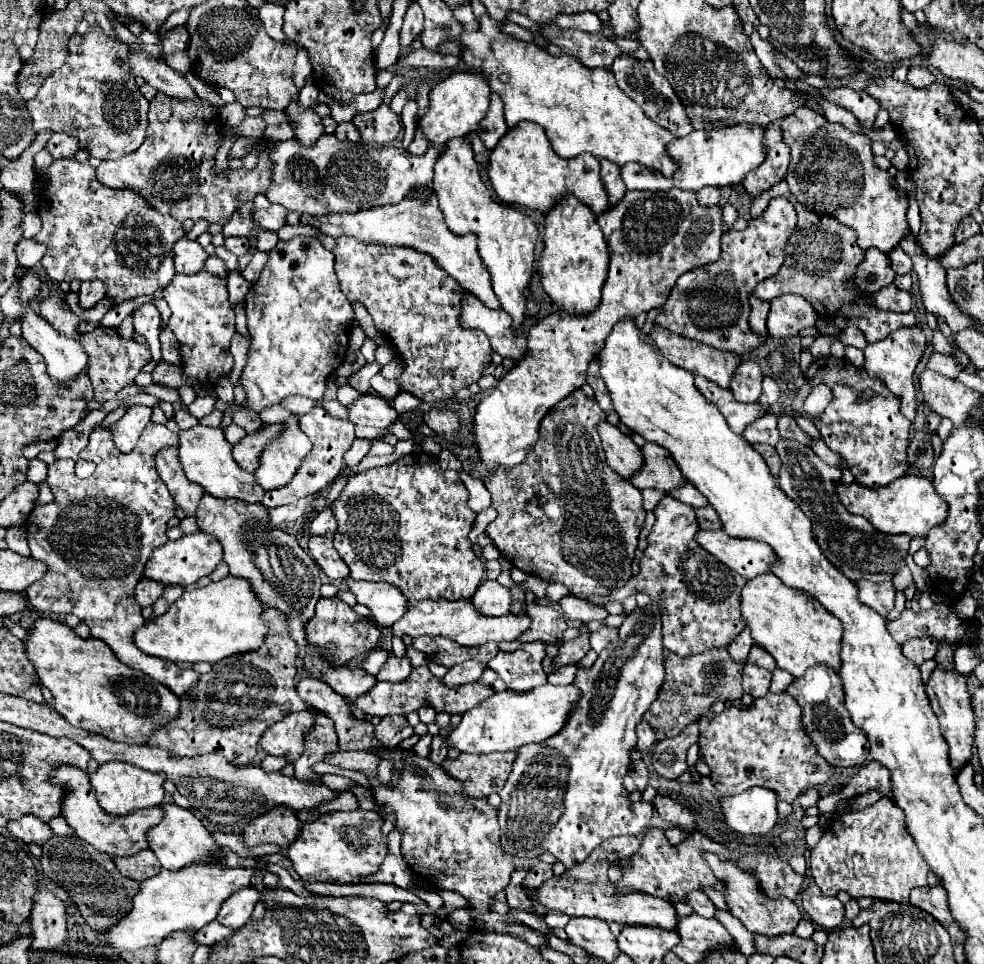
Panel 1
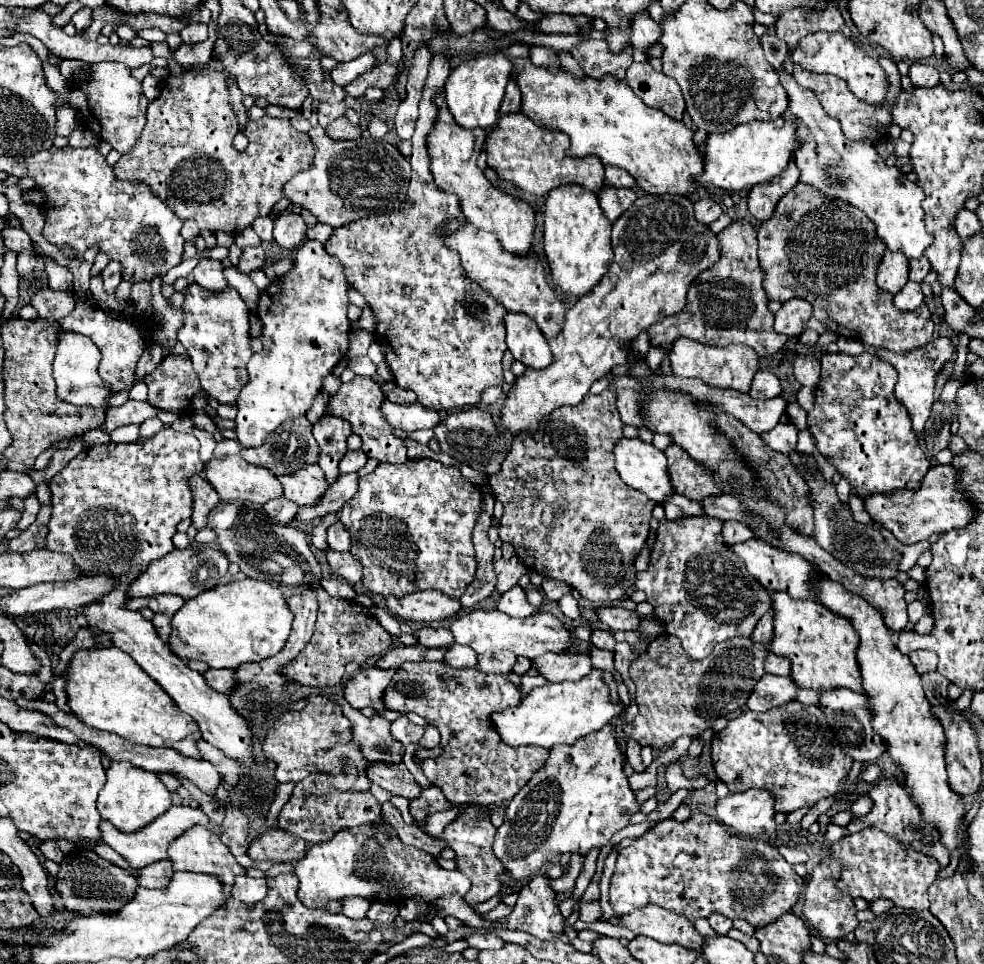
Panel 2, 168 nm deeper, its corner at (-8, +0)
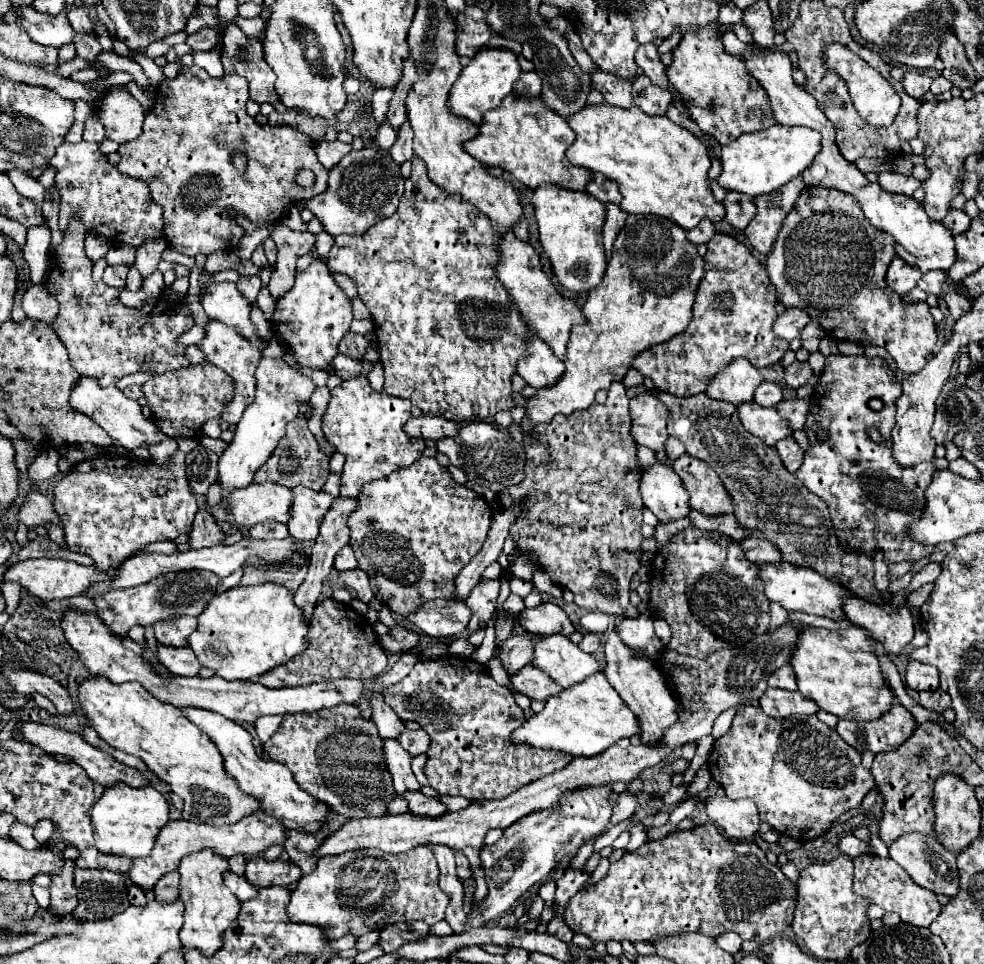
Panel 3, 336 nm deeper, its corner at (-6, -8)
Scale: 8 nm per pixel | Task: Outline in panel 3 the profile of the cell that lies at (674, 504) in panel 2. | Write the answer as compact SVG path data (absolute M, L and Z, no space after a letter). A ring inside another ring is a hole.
M690 510L688 520L694 528L698 530L716 530L722 532L726 536L730 536L734 542L736 540L746 540L748 536L744 536L744 530L740 528L740 524L736 522L736 518L732 514L720 514L720 516L704 516L696 510Z

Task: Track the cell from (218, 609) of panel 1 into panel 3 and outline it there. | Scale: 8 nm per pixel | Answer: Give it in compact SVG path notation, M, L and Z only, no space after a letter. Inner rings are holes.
M274 582L258 586L236 586L216 594L208 608L204 608L204 612L198 616L196 632L192 632L188 638L188 646L194 650L202 666L212 668L224 680L250 680L304 652L306 630L308 626L302 620L300 608L296 608L296 604L292 602L288 588Z

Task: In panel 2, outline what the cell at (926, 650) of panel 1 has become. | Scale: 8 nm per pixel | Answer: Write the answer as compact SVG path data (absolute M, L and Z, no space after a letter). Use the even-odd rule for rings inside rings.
M918 650L918 652L910 652L908 654L912 666L916 668L918 674L926 674L926 672L932 672L936 670L938 666L938 656L934 652L928 652L928 650Z

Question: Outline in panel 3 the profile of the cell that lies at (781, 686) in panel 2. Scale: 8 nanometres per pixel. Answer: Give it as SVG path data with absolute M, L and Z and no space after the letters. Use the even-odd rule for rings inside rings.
M768 688L764 696L760 698L760 708L768 716L810 716L818 712L818 706L812 704L812 700L804 700L800 692L780 690L780 688Z

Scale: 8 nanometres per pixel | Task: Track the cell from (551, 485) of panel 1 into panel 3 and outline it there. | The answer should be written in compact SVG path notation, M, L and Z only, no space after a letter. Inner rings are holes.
M612 382L608 388L608 398L606 404L592 404L586 410L580 412L572 412L570 416L556 416L552 420L552 424L540 424L534 426L532 432L528 432L524 436L524 454L526 454L526 466L524 466L524 480L516 486L508 486L498 494L498 500L502 504L504 510L512 510L516 504L522 504L522 512L516 516L514 524L510 526L510 536L514 538L514 544L520 552L528 552L534 554L538 558L540 568L550 576L550 580L562 588L568 588L574 594L574 602L580 608L586 610L598 610L598 612L606 612L606 614L624 614L624 616L638 616L638 610L634 606L630 606L630 580L632 576L638 572L640 558L642 558L642 500L640 500L640 464L636 458L636 442L632 440L632 436L628 436L628 428L630 428L630 414L628 414L628 396L626 396L626 388L622 382Z

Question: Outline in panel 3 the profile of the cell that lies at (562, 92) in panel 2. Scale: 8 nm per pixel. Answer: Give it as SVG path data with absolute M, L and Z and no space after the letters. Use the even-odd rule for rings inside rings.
M598 104L586 106L580 112L566 118L570 128L576 132L576 140L570 146L568 160L574 166L588 168L592 172L600 172L610 180L618 182L622 192L620 208L632 214L658 214L664 218L674 220L684 230L692 230L702 218L710 218L718 222L724 218L724 206L714 200L712 192L706 188L706 176L710 168L708 150L704 144L692 136L686 128L674 124L666 116L648 116L640 108L618 108L612 104Z

